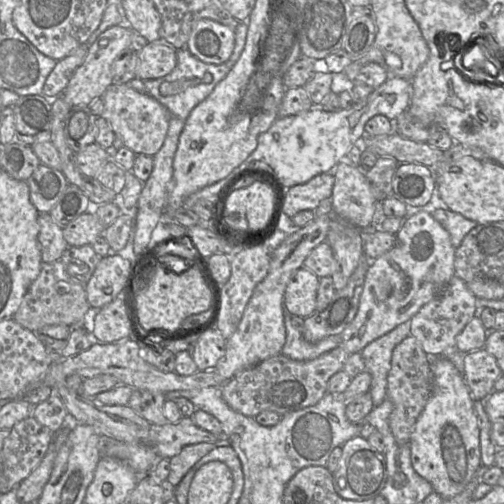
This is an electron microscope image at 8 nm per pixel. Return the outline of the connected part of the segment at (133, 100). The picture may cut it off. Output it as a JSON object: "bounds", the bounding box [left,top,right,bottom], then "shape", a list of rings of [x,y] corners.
{"bounds":[102,83,169,157],"shape":[[[113,83],[103,94],[102,116],[108,121],[121,145],[135,154],[153,157],[162,147],[169,126],[168,110],[147,93],[140,93],[126,84]]]}

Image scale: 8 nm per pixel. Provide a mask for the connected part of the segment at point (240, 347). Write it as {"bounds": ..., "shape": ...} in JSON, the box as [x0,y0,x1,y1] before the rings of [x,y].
{"bounds":[216,215,331,381],"shape":[[[321,215],[302,228],[290,229],[283,242],[271,251],[268,275],[255,288],[236,331],[226,341],[225,354],[216,366],[216,370],[225,381],[269,357],[281,353],[286,341],[284,323],[286,287],[293,274],[304,266],[304,261],[310,252],[320,243],[326,241],[330,222],[331,215]]]}

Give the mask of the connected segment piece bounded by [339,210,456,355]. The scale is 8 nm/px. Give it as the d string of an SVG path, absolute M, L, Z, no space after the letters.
M428 210L409 213L400 230L395 234L395 245L388 252L371 260L367 271L357 314L340 334L340 345L348 355L360 353L369 343L410 321L420 309L434 299L455 275L455 248L447 230Z

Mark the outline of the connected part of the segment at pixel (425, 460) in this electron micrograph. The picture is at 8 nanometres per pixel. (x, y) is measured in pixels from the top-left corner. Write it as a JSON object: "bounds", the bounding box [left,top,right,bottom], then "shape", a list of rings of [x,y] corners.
{"bounds":[410,357,481,499],"shape":[[[445,357],[430,358],[433,388],[410,434],[410,458],[414,471],[432,485],[433,492],[451,499],[465,489],[481,466],[479,427],[463,374]]]}

